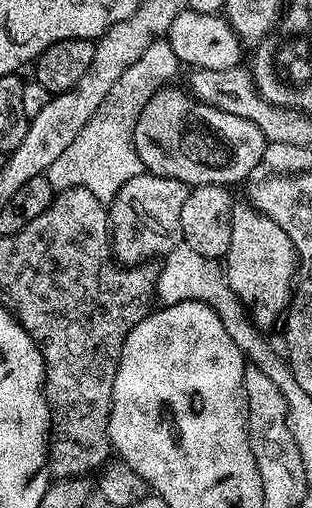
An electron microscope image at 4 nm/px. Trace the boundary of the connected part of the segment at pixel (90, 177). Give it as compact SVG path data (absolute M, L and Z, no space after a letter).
M168 40L153 42L141 59L122 73L88 123L50 165L47 176L51 185L59 191L72 188L89 190L106 205L114 201L117 191L130 177L144 172L135 136L141 111L156 91L170 82L168 80L180 67L181 62Z

